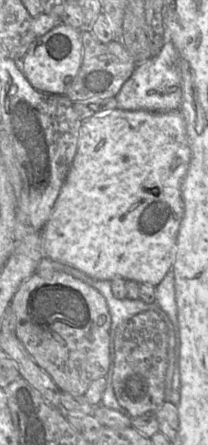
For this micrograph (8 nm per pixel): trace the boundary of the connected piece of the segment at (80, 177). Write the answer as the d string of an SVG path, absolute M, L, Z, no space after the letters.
M116 108L103 113L95 114L87 120L83 120L79 132L77 152L50 218L41 231L44 256L54 261L70 265L98 280L111 281L115 278L122 278L157 286L166 274L171 271L174 264L177 235L184 217L183 182L190 164L191 150L183 112L182 109L150 112L146 110L128 111Z

